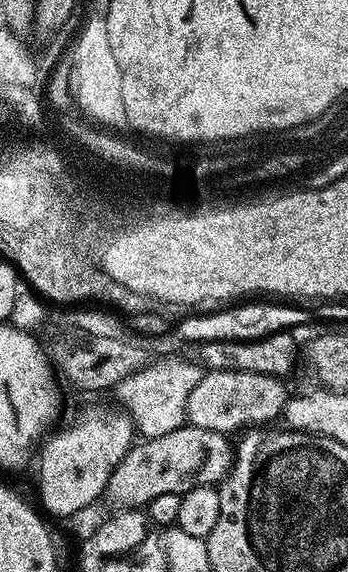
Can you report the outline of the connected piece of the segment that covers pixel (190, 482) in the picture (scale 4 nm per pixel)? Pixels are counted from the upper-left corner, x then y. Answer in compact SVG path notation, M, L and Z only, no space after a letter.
M182 426L171 430L171 434L162 434L159 438L150 440L142 439L134 443L129 452L115 466L111 478L105 487L104 499L110 500L117 510L141 510L149 505L155 498L162 494L175 494L180 496L183 492L190 492L199 486L217 486L225 479L225 475L231 470L235 455L234 445L229 444L230 437L224 432L215 430L203 430L192 426Z

